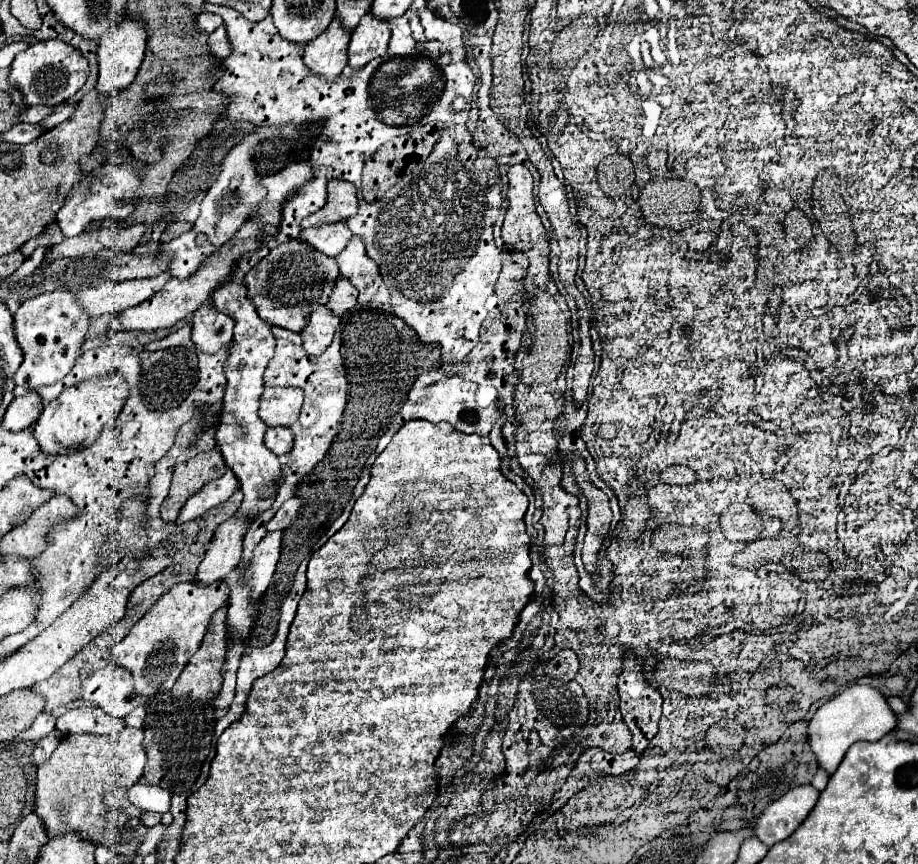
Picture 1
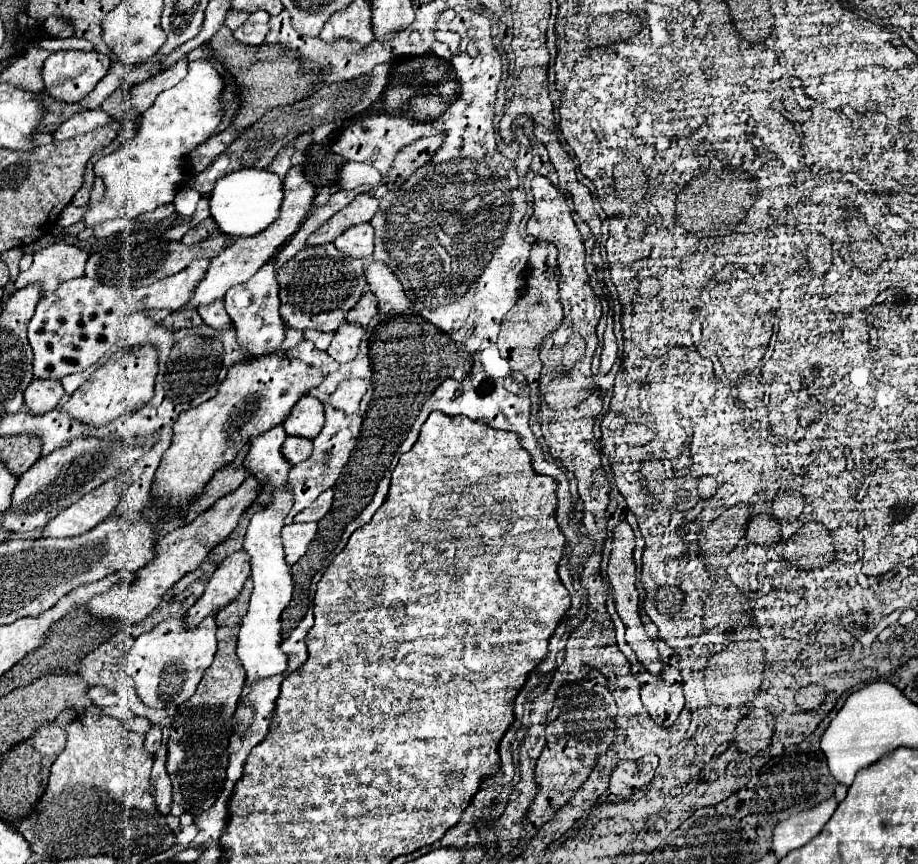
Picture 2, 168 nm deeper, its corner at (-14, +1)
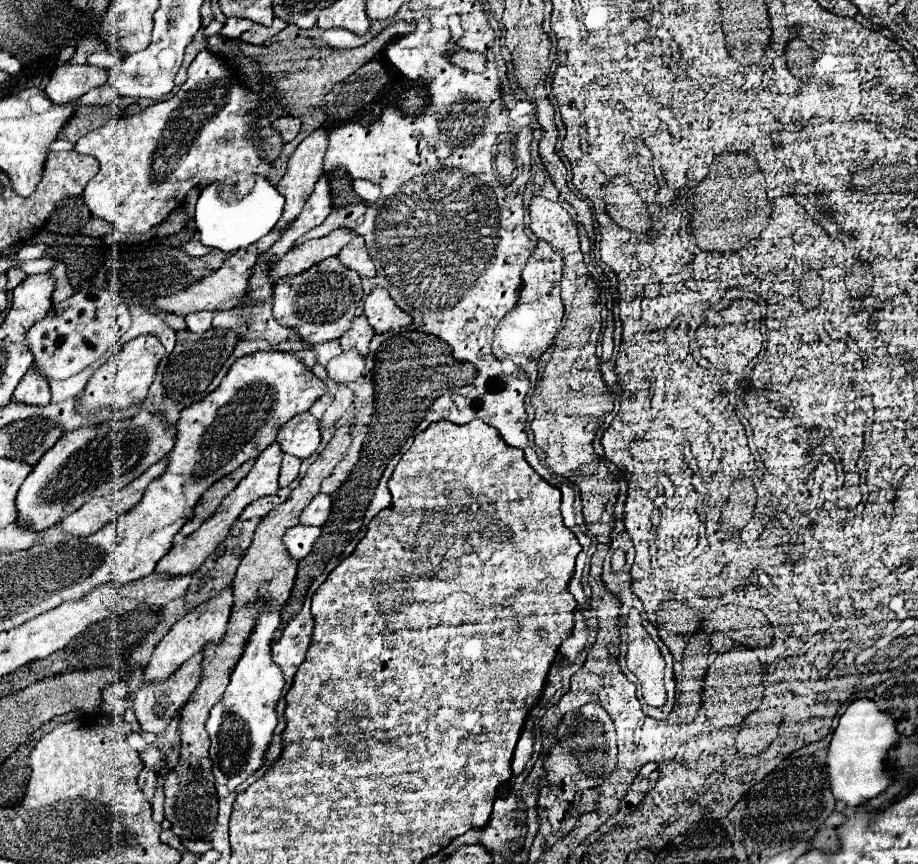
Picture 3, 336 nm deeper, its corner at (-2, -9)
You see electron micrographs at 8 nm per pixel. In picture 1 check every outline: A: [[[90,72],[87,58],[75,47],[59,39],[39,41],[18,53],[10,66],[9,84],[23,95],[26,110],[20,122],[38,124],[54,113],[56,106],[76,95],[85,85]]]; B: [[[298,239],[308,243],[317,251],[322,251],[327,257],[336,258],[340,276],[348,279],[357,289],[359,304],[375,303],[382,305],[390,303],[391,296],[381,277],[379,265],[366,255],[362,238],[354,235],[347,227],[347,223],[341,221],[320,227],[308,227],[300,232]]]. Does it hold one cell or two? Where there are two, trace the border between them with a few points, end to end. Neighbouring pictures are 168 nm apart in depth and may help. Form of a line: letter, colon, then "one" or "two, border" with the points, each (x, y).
A: two, border (55, 106), (38, 104), (27, 107)
B: two, border (353, 234), (346, 246), (336, 257)

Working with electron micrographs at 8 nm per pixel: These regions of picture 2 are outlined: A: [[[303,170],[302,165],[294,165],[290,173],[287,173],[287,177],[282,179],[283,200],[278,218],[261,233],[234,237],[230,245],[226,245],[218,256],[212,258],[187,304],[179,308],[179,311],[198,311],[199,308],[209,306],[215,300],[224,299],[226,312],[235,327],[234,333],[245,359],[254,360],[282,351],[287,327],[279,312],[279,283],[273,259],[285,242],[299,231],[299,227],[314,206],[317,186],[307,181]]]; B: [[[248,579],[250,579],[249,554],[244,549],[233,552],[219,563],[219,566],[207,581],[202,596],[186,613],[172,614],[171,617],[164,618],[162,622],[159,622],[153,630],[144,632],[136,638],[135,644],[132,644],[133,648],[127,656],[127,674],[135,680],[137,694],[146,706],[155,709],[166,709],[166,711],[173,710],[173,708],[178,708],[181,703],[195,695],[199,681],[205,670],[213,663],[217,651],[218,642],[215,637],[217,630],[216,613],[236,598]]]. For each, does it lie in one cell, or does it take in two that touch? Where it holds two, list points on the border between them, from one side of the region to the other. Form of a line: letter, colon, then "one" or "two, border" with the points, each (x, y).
A: two, border (272, 260), (267, 261), (245, 281), (233, 285), (224, 294), (224, 298)
B: two, border (186, 613), (186, 620), (192, 626), (199, 623), (209, 613), (215, 613)

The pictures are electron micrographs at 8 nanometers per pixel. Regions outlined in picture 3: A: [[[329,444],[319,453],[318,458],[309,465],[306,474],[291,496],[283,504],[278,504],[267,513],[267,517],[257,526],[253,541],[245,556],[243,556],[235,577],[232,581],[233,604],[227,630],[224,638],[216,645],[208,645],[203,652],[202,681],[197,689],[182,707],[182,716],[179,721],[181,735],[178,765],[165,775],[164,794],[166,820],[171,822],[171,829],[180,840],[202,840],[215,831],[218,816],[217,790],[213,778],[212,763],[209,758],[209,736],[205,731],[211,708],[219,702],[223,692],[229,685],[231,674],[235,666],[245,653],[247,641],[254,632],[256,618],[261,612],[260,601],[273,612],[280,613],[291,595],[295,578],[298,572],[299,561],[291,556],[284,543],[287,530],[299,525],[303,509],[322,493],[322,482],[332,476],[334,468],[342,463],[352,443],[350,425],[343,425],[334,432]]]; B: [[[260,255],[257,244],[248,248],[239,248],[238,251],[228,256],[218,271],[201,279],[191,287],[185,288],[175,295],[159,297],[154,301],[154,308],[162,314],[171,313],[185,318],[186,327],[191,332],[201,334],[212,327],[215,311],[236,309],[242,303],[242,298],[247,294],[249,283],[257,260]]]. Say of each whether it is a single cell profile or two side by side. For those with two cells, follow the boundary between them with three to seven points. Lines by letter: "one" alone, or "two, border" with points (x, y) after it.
A: one
B: two, border (213, 312), (204, 309), (187, 313), (183, 316)

